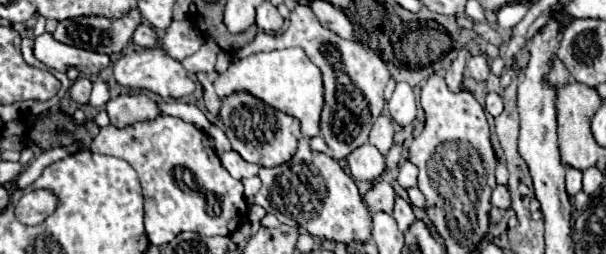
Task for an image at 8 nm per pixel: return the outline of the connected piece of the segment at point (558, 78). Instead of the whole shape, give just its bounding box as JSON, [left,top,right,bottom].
[548,58,570,88]

